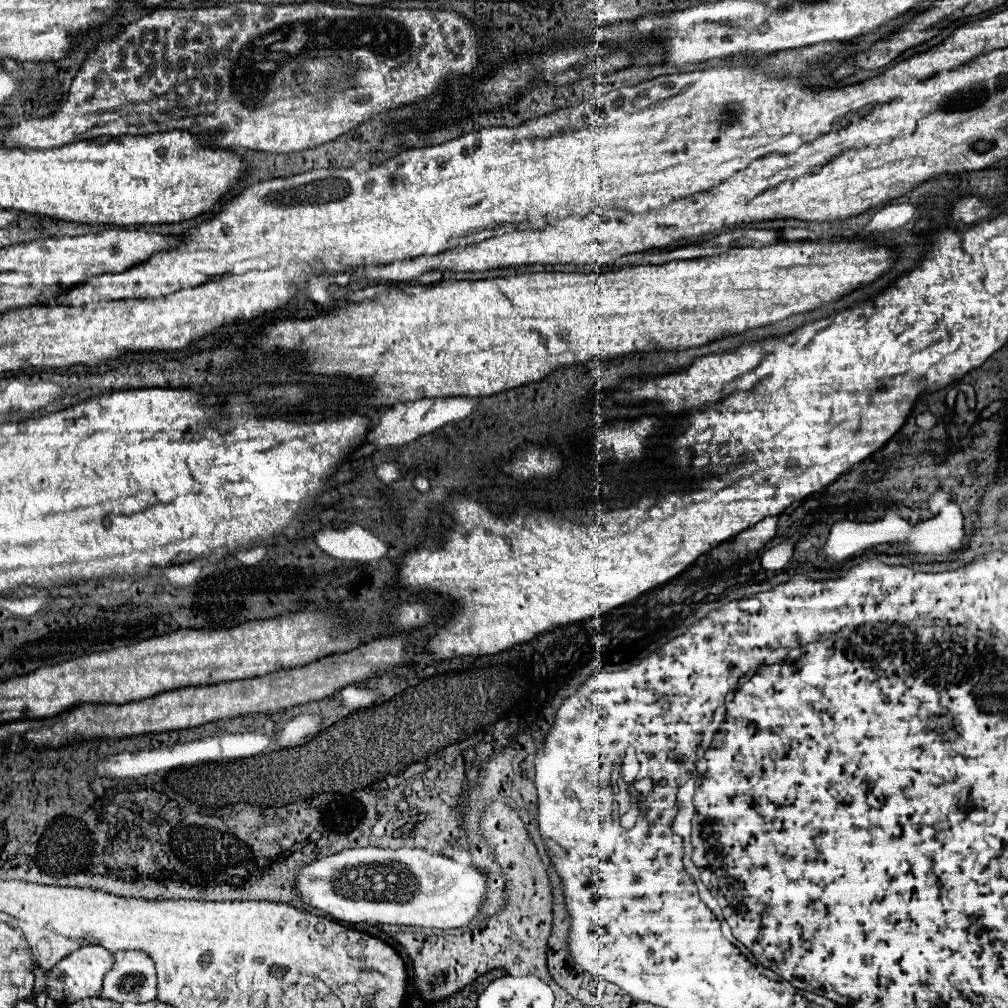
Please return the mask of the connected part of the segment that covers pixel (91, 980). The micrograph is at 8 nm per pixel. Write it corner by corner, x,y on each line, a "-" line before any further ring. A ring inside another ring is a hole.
97,944
81,946
79,950
71,952
61,962
57,962
49,972
43,973
41,968
35,964
33,994
27,998
27,1002
35,1002
35,998
37,998
39,992
45,992
57,1004
71,1004
75,1000
83,1000
83,998
89,998
89,996
97,996
97,992
101,990
101,980
103,980
105,972
111,966
113,966
113,954
107,952
105,948
97,946

